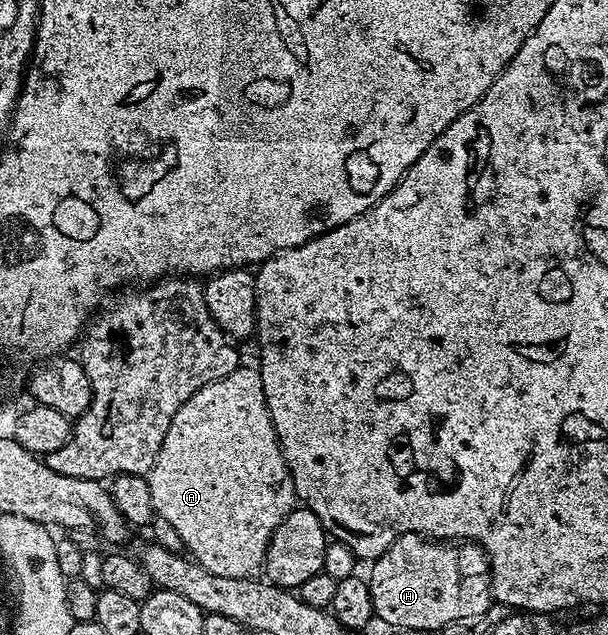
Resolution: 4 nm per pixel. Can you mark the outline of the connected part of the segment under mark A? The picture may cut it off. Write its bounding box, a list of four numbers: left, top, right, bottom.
[147,365,298,578]

